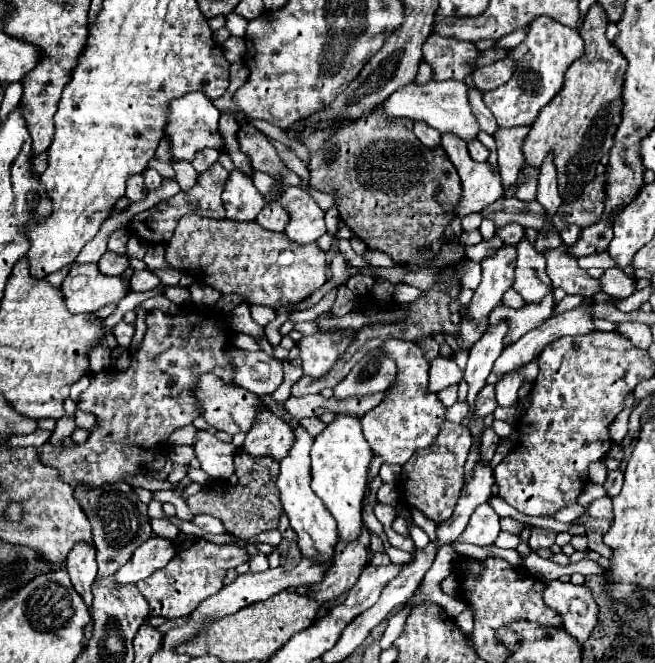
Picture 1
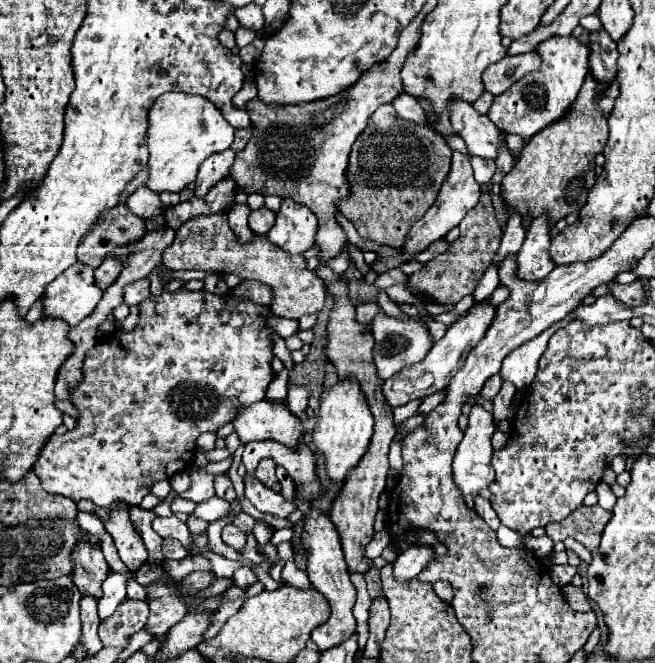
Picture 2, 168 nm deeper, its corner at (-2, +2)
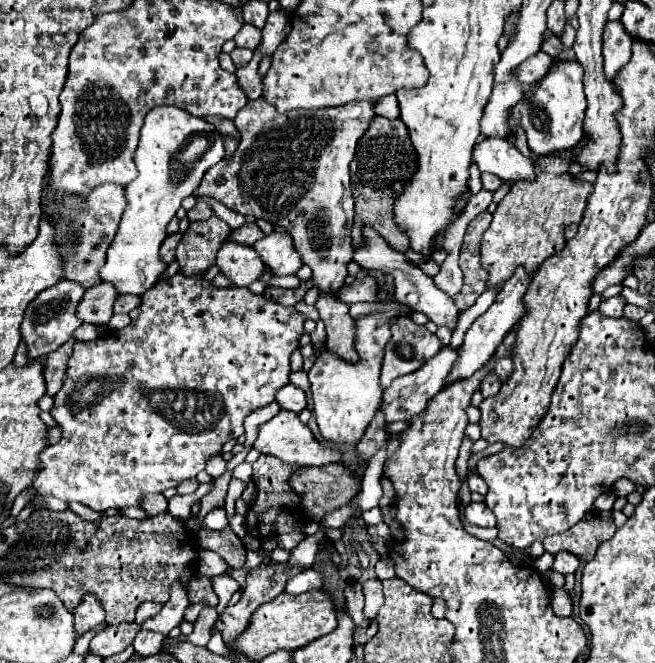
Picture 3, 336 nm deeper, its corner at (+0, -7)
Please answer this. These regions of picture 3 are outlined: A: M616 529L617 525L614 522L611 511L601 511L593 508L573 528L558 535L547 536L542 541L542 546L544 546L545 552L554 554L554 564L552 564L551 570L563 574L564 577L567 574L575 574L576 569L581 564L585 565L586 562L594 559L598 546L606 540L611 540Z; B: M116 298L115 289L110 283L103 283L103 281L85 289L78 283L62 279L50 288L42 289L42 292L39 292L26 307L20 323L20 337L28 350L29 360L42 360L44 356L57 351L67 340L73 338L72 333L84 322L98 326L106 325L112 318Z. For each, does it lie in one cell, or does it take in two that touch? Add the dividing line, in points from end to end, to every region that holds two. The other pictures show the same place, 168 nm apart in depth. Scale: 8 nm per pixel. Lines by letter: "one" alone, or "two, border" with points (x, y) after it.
A: two, border (554, 555), (558, 551), (565, 550), (581, 563)
B: two, border (85, 289), (76, 306), (76, 315), (83, 322)

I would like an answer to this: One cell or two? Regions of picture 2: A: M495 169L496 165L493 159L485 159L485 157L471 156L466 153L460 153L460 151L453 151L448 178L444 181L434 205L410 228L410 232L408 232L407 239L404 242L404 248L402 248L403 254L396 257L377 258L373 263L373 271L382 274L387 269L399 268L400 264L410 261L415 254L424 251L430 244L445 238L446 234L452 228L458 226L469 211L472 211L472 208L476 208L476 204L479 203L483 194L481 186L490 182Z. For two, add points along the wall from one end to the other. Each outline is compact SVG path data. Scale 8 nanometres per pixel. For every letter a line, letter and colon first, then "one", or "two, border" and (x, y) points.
A: two, border (471, 156), (470, 165), (473, 176), (481, 185)

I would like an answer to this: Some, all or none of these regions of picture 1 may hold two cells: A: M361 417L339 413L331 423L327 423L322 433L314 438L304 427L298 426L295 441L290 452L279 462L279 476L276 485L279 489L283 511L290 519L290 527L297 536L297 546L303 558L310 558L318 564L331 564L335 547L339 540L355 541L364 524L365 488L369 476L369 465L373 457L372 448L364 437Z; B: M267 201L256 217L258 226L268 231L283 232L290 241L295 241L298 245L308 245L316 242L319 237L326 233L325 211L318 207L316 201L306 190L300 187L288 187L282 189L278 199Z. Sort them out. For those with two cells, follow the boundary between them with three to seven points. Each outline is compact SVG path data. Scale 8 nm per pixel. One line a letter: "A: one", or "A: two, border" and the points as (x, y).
A: two, border (313, 438), (309, 448), (310, 486), (333, 517), (339, 539)
B: two, border (278, 199), (278, 202), (287, 212), (288, 216), (287, 223), (282, 229), (283, 231)

